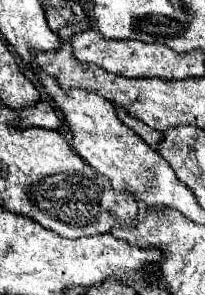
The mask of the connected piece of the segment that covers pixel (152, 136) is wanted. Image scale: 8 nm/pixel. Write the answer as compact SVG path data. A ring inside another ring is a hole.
M115 106L115 112L117 112L117 116L121 116L123 120L123 124L127 124L129 128L133 128L145 142L155 142L155 150L157 150L157 146L159 146L159 142L161 142L161 138L163 138L163 134L161 132L157 132L157 130L153 130L153 128L149 128L149 126L145 126L145 124L141 124L137 118L131 118L129 116L129 112L125 112L125 108L121 108L121 106Z

